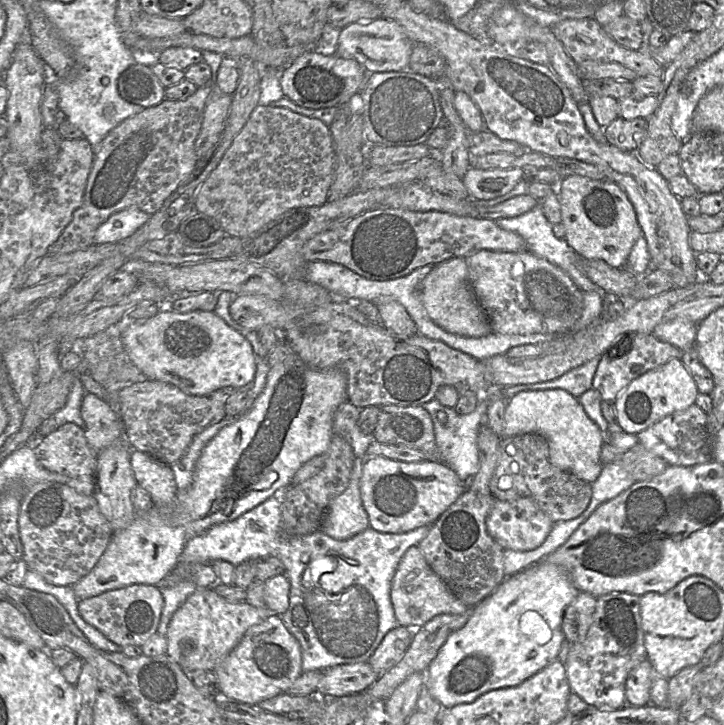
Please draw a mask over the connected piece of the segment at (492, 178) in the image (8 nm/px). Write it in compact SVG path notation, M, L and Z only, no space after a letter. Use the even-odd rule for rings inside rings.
M469 168L462 181L470 198L491 200L512 191L522 181L523 170Z

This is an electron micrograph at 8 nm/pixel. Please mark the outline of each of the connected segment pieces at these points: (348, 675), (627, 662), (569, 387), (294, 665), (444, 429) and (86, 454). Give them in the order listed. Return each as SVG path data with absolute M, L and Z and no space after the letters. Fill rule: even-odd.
M368 662L337 665L324 670L316 693L325 697L348 696L368 689L378 678Z
M620 592L596 597L596 609L592 624L582 642L569 645L565 662L567 679L572 693L581 697L589 707L619 709L626 705L625 682L629 672L647 660L644 633L641 627L640 596Z
M597 356L588 362L566 372L559 378L547 382L527 384L524 391L562 389L574 397L579 397L592 388L592 382L601 356Z
M272 615L250 627L236 647L216 666L214 673L221 695L227 699L255 706L263 700L287 693L292 683L303 673L301 647L286 629L280 615Z
M436 399L421 405L432 418L439 460L449 466L463 482L469 476L475 476L479 470L477 437L480 427L486 424L488 405L489 401L480 399L475 410L467 415L457 414L454 408L443 406ZM439 411L446 413L447 418L445 423L441 423L437 419Z
M65 423L45 437L38 435L34 452L43 468L72 478L92 475L97 465L98 452L89 445L84 429L74 423Z

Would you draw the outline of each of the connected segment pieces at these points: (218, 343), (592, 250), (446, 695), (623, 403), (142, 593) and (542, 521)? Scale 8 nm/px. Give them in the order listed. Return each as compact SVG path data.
M163 308L142 323L128 323L121 340L127 358L146 379L173 384L190 395L202 396L228 386L241 388L255 376L251 344L214 311L179 313Z
M569 176L557 187L565 241L583 259L603 260L614 268L627 267L629 253L642 236L636 211L625 192L614 182Z
M539 561L528 568L507 576L497 588L471 609L466 624L454 631L439 649L426 670L425 685L444 709L470 703L482 694L521 684L558 658L565 635L562 630L566 607L580 591L562 567Z
M672 358L660 367L634 379L616 398L618 429L638 434L674 412L683 411L695 403L699 391L687 367L680 358Z
M131 584L78 601L78 611L86 623L120 647L142 646L157 632L162 609L161 588L149 584Z
M531 498L512 501L495 500L486 518L489 535L504 549L529 551L536 549L546 540L553 522Z

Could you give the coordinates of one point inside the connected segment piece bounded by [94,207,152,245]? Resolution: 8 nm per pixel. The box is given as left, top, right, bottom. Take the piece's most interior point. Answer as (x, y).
(122, 224)

